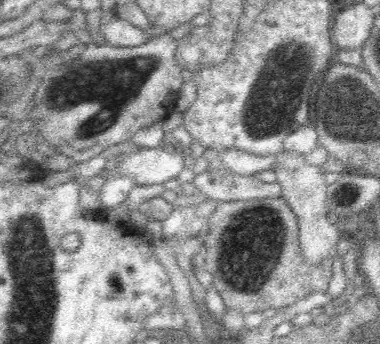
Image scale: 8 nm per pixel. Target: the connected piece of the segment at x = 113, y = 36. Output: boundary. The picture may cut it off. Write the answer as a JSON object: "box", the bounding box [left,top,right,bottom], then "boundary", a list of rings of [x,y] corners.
{"box":[100,18,150,47],"boundary":[[[116,18],[108,24],[100,25],[100,35],[108,45],[134,47],[148,42],[150,33],[129,23],[126,19]]]}

